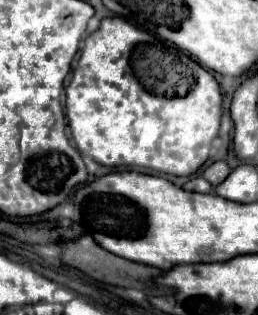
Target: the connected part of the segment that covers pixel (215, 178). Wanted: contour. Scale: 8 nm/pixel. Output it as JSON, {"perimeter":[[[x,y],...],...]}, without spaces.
{"perimeter":[[[216,161],[202,171],[202,177],[208,179],[212,185],[218,185],[228,177],[228,173],[230,173],[230,167],[226,165],[226,161]]]}

